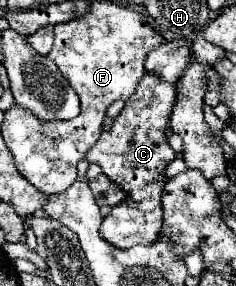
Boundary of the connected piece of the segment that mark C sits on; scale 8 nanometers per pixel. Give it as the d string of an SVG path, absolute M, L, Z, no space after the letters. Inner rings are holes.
M145 73L135 93L125 101L123 111L113 121L113 127L101 133L99 141L85 157L91 163L99 163L103 173L127 194L126 200L114 206L109 217L101 223L101 237L105 237L111 245L117 245L117 249L127 249L139 243L155 243L155 237L161 233L161 191L165 185L163 171L175 157L175 151L165 141L163 133L169 127L173 103L175 87L161 81L161 77L153 73Z

